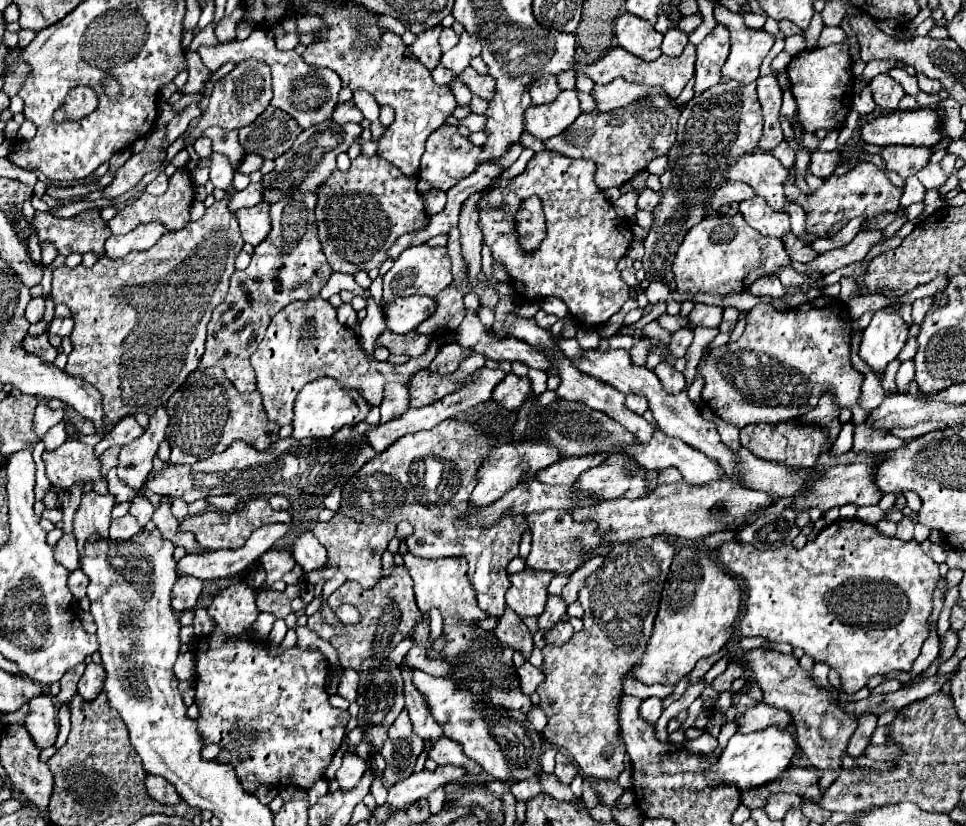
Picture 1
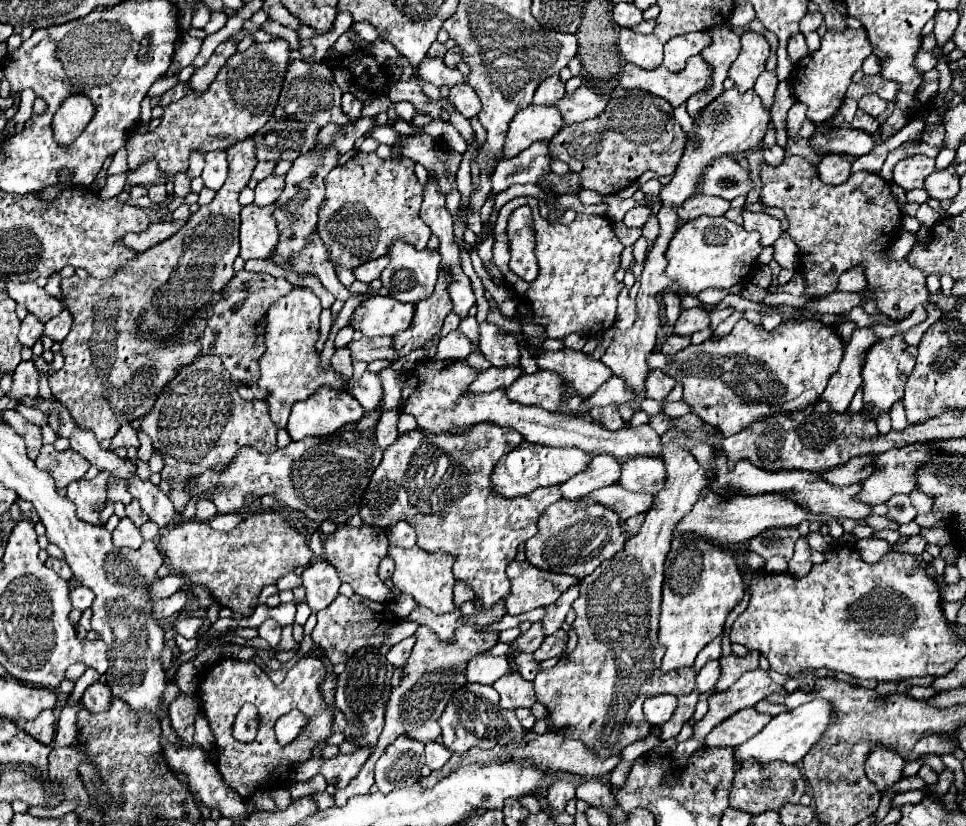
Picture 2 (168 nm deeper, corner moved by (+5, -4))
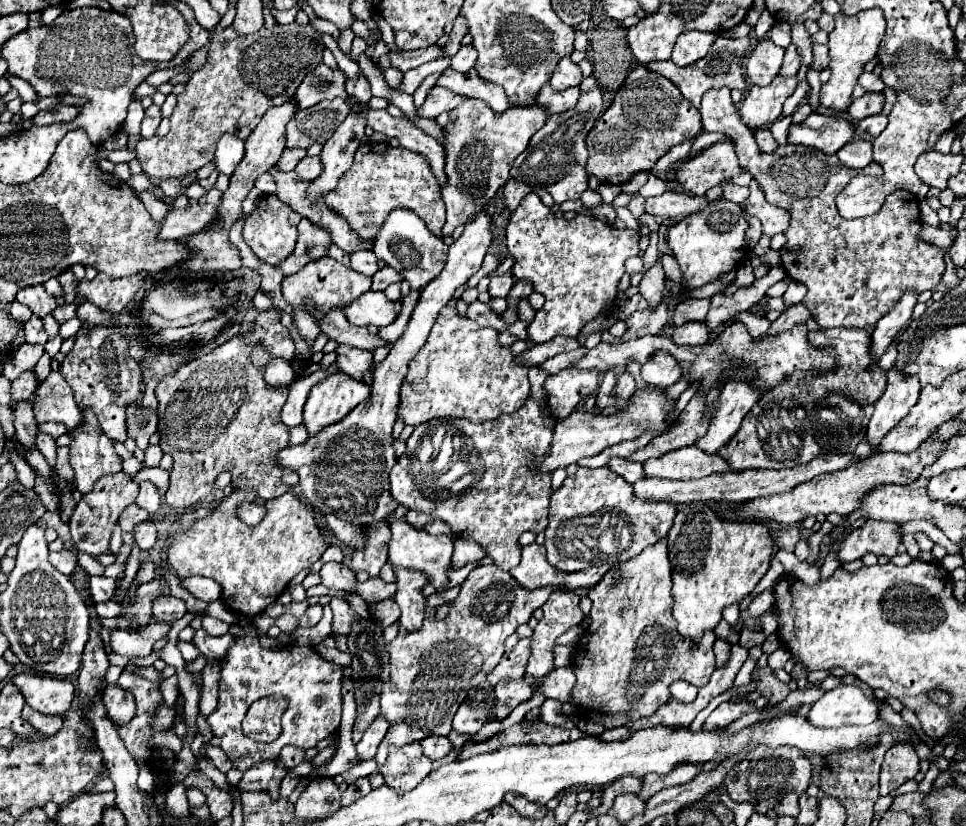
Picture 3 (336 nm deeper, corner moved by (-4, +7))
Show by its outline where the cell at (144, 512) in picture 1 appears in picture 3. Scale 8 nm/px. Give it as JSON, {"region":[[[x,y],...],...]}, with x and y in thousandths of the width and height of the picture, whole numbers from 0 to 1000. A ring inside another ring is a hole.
{"region":[[[147,582],[145,585],[145,597],[141,602],[141,609],[147,616],[151,616],[153,621],[161,621],[164,614],[166,614],[166,604],[168,602],[164,599],[164,592],[159,590],[159,585],[155,585],[155,582]]]}

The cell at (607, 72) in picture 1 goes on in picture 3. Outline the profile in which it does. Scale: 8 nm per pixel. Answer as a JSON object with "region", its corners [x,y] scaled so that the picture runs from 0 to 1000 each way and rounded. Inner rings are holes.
{"region":[[[743,45],[737,54],[737,59],[733,62],[733,67],[725,74],[720,74],[720,79],[712,79],[712,81],[700,81],[696,74],[677,74],[677,76],[671,76],[669,81],[677,88],[683,88],[687,91],[689,96],[694,96],[702,108],[704,113],[708,115],[708,120],[712,120],[714,125],[718,125],[720,132],[725,132],[725,122],[727,122],[727,115],[733,110],[733,108],[747,108],[747,105],[754,105],[754,108],[764,108],[764,110],[770,110],[772,108],[772,88],[770,88],[770,71],[774,69],[776,64],[776,47],[770,45],[770,47],[749,47],[749,45]]]}

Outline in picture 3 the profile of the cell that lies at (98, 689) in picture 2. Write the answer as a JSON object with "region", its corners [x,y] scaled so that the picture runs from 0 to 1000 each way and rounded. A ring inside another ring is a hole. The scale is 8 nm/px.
{"region":[[[110,829],[106,846],[118,878],[130,878],[141,866],[141,849],[135,837],[128,837],[120,829]]]}

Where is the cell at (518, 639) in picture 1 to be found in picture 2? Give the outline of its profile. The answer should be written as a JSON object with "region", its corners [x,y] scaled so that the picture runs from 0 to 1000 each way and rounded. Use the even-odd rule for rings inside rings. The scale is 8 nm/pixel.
{"region":[[[533,789],[533,799],[537,799],[537,816],[543,821],[543,823],[552,823],[554,816],[558,814],[556,811],[556,801],[552,799],[552,794],[548,789]]]}

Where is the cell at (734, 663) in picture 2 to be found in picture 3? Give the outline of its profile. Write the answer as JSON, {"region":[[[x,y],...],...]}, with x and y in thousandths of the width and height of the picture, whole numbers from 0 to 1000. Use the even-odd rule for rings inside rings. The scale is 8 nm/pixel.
{"region":[[[768,762],[768,766],[766,766],[766,778],[772,781],[774,786],[781,781],[789,781],[791,774],[793,774],[791,764],[785,764],[785,762]]]}

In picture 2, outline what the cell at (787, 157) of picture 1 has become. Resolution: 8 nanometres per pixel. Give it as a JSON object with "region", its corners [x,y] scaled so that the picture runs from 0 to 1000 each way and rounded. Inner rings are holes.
{"region":[[[800,174],[794,184],[792,184],[792,199],[796,201],[806,201],[813,191],[813,182],[806,174]]]}

